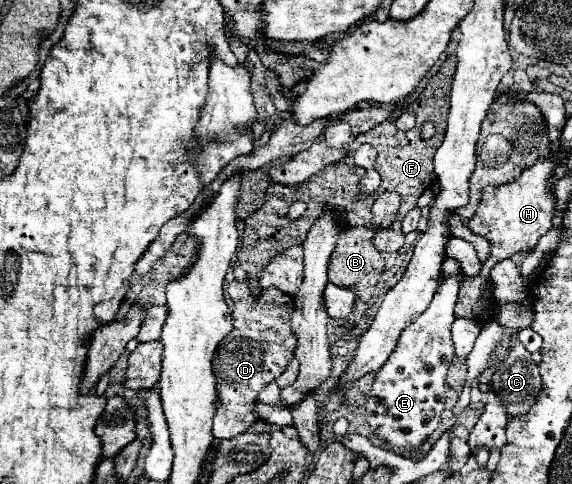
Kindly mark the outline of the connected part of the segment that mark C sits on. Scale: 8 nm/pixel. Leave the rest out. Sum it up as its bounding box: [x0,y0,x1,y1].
[490,335,540,419]

